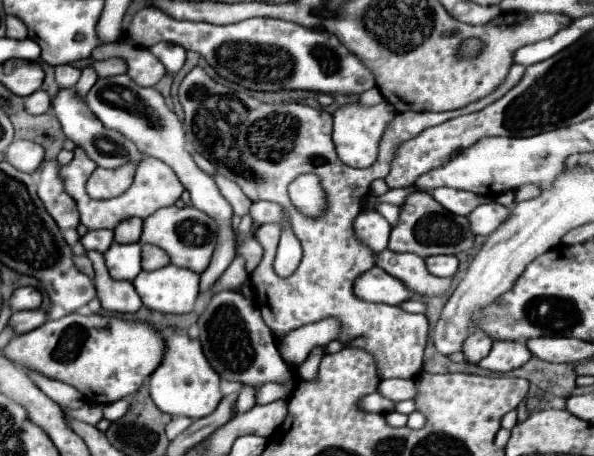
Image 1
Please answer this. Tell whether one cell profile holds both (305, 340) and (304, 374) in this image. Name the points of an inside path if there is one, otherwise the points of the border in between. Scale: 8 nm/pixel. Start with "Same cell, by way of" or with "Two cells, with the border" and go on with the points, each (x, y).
Two cells, with the border (294, 373), (296, 369), (299, 366), (301, 366), (301, 364), (303, 364), (305, 360), (307, 360), (313, 348), (318, 348), (319, 346), (324, 347)

